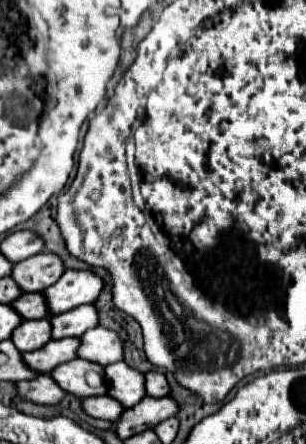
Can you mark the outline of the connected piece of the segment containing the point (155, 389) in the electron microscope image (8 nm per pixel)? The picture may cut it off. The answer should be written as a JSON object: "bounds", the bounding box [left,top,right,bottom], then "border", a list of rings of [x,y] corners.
{"bounds":[146,371,170,397],"border":[[[150,371],[146,373],[146,393],[152,397],[164,397],[170,393],[170,385],[166,381],[164,373],[158,371]]]}

